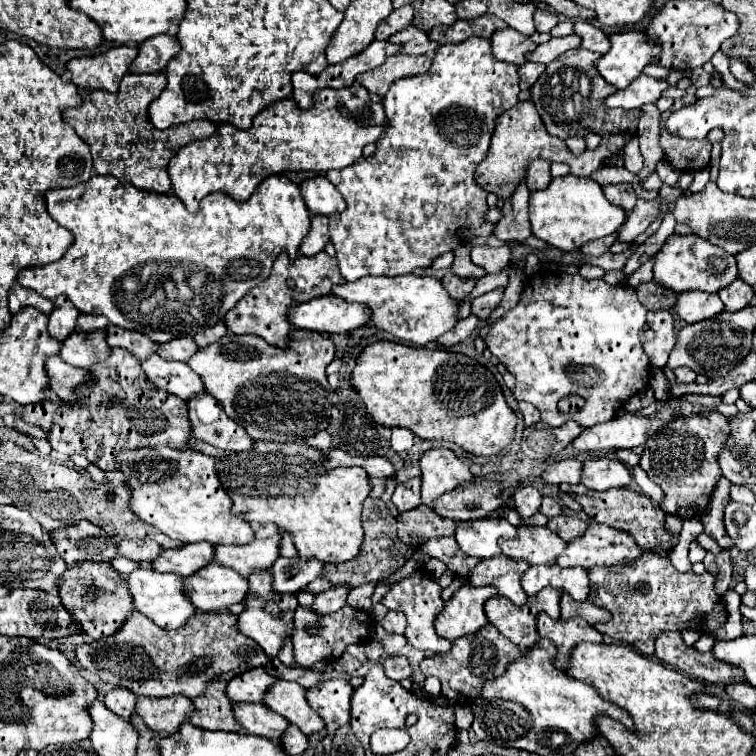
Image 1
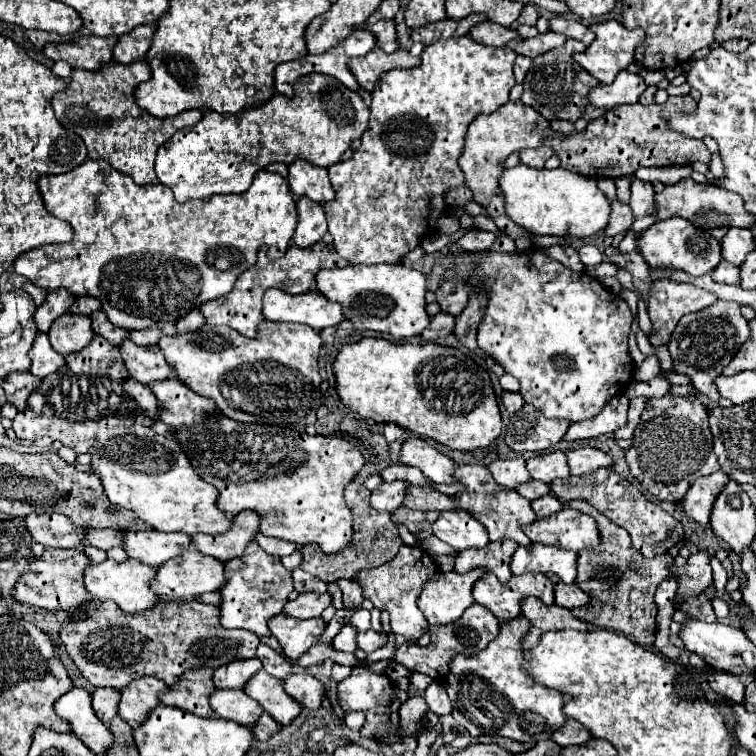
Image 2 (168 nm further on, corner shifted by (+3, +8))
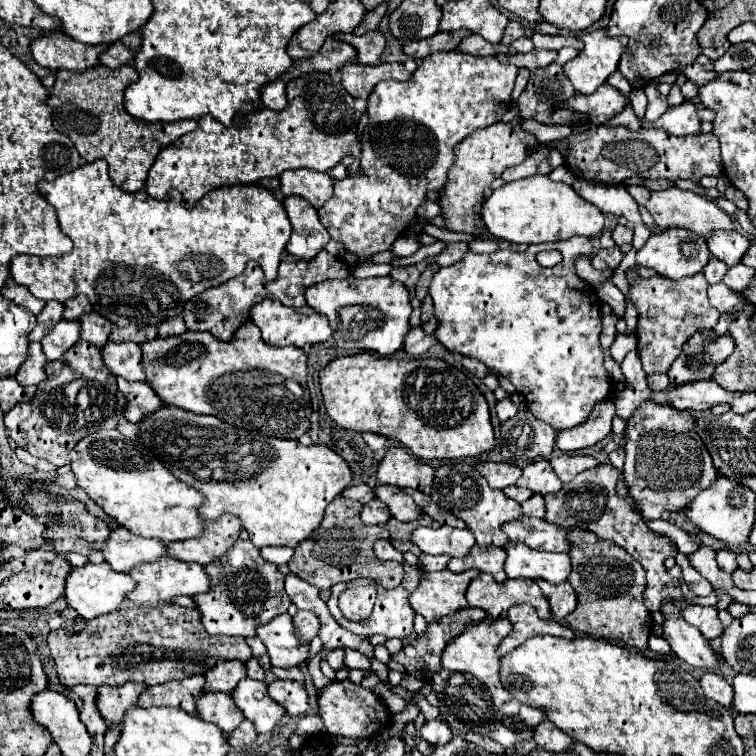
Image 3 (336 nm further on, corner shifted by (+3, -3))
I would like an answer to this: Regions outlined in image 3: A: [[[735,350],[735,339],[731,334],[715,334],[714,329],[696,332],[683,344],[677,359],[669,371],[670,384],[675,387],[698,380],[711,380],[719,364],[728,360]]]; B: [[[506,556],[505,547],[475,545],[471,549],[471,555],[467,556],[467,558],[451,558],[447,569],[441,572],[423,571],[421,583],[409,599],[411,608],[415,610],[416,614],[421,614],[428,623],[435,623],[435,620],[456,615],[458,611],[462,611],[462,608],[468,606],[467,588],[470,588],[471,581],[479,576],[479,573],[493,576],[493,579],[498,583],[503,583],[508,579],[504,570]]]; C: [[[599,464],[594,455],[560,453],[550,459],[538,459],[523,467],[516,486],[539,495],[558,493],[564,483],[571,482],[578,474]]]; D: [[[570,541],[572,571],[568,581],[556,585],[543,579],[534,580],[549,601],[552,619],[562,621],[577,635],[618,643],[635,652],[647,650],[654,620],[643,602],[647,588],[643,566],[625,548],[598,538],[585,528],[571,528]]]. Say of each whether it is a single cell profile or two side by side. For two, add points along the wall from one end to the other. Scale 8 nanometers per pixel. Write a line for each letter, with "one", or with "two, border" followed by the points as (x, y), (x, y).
A: one
B: two, border (447, 569), (458, 573), (475, 568), (480, 572)
C: two, border (548, 459), (554, 473), (564, 482)
D: two, border (568, 580), (576, 596), (576, 605), (563, 621)

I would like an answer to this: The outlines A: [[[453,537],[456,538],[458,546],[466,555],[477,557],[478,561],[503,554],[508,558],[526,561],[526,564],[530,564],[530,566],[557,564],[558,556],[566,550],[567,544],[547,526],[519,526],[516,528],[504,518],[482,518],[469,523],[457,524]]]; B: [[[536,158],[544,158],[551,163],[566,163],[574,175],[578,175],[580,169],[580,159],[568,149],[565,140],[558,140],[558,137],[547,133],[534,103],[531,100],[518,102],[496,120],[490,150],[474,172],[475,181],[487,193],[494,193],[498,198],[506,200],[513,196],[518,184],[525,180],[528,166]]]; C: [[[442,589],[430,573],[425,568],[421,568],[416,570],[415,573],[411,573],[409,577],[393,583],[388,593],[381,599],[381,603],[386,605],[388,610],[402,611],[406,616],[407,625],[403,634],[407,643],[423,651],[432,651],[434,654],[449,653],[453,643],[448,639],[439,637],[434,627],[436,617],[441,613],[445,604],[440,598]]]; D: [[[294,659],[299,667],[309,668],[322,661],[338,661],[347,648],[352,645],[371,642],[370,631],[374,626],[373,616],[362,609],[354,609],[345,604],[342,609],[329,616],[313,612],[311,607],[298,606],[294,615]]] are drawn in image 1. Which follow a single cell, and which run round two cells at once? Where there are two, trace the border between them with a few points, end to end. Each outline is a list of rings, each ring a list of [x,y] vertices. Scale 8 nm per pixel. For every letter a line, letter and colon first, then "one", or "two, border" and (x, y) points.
A: two, border (518, 528), (514, 537), (503, 537), (497, 542), (498, 548), (502, 553)
B: one
C: one
D: one

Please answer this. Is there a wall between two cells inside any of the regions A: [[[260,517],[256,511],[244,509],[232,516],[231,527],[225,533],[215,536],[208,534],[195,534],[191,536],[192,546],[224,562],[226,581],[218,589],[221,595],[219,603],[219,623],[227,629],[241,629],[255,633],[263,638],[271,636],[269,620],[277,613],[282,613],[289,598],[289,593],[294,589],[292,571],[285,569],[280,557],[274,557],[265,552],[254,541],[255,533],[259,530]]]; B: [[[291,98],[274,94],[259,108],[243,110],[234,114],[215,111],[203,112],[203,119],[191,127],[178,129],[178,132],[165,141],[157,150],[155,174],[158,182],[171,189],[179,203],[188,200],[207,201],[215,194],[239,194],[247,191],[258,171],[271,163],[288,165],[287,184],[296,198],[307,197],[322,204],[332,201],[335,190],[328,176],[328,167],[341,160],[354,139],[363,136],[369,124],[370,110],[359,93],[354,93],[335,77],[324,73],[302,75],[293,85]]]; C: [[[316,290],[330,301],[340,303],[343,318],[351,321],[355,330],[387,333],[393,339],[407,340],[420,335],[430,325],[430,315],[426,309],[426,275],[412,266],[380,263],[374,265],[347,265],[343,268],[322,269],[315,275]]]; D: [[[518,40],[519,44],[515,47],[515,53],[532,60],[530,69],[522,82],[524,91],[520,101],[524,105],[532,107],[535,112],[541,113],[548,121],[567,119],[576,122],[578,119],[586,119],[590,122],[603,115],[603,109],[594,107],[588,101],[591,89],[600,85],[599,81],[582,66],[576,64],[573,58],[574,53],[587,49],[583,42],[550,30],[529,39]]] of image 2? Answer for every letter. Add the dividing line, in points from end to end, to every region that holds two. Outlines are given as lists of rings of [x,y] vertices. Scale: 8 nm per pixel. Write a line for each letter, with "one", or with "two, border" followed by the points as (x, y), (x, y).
A: two, border (253, 539), (238, 556), (224, 562)
B: two, border (288, 166), (294, 160), (303, 158), (312, 164), (327, 168)
C: one
D: two, border (568, 39), (558, 47), (551, 48), (531, 59)

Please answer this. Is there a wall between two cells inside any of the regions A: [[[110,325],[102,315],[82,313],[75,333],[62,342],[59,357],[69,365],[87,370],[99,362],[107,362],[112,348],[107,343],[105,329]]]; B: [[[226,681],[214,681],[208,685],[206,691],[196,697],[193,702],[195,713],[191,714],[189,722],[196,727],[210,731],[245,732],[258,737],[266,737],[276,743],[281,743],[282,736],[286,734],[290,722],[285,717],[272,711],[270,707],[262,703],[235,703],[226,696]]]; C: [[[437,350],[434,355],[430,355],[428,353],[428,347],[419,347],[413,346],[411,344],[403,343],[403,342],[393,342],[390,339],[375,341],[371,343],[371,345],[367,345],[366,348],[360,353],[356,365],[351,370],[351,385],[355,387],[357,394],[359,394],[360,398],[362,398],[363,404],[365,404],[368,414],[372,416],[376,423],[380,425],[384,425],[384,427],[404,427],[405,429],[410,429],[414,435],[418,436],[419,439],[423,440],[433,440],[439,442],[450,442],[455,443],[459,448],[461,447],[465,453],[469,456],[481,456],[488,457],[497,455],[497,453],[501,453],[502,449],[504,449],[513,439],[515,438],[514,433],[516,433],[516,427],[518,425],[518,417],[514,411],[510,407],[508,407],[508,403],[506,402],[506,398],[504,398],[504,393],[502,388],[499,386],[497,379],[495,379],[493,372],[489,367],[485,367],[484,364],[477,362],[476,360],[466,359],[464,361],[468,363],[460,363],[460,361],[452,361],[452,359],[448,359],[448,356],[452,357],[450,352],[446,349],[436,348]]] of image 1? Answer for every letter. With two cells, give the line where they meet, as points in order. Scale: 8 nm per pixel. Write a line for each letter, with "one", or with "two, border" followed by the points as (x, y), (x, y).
A: two, border (104, 330), (89, 332), (75, 332)
B: two, border (233, 704), (231, 707), (233, 716), (243, 731)
C: one

